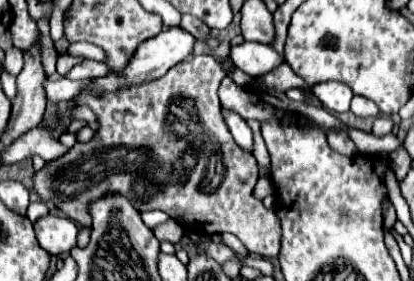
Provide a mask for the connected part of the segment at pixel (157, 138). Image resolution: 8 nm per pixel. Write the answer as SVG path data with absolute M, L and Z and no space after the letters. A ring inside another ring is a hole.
M199 55L191 61L177 63L165 73L165 77L149 81L147 85L129 87L119 93L105 93L101 97L81 93L73 99L73 103L89 105L97 113L101 129L93 141L75 143L67 155L47 163L39 173L35 173L35 191L43 201L53 201L67 219L79 223L81 227L91 227L91 217L87 211L91 199L107 193L121 193L139 211L165 211L183 227L205 229L195 231L201 235L233 233L249 253L277 257L281 247L279 219L273 209L267 209L251 193L259 179L259 167L251 153L239 149L223 121L217 99L217 89L223 77L225 73L221 65L211 55Z

